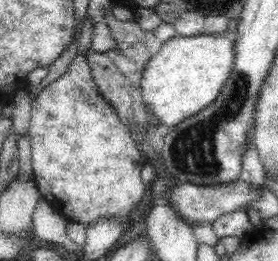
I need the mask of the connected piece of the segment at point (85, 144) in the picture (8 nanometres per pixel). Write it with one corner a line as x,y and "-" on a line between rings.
87,19
82,28
81,36
79,37
79,53
74,58
74,61
69,65
68,71
64,72
58,79
55,79
52,83
45,86
35,97
33,97
31,102
31,120
27,129
30,143
31,143
31,155
32,161
31,166
33,169
33,179
35,184
39,189
39,194
44,198
50,205
62,214
65,218
70,221
74,220
79,223
84,223
84,225
90,225
90,223
96,223
100,221
102,217
106,215
111,215
111,217
127,217
128,213
135,208
137,203
140,203
142,195
144,195
145,184
140,178
140,171
144,167
144,157
139,150
138,144
128,131
128,128
123,124
123,120
118,117
118,114
114,110
108,108
102,100
102,96
98,96
98,87
96,87
96,82
92,79
92,74
90,74
90,66
86,62
85,52
91,47
92,41
92,24
90,20

